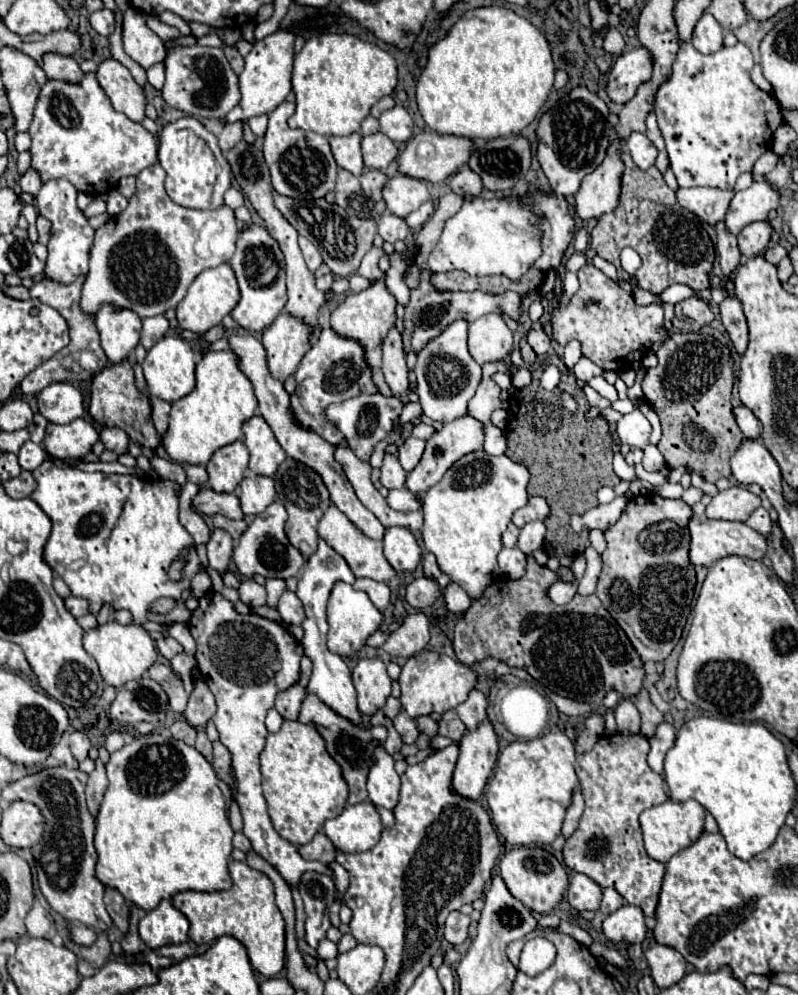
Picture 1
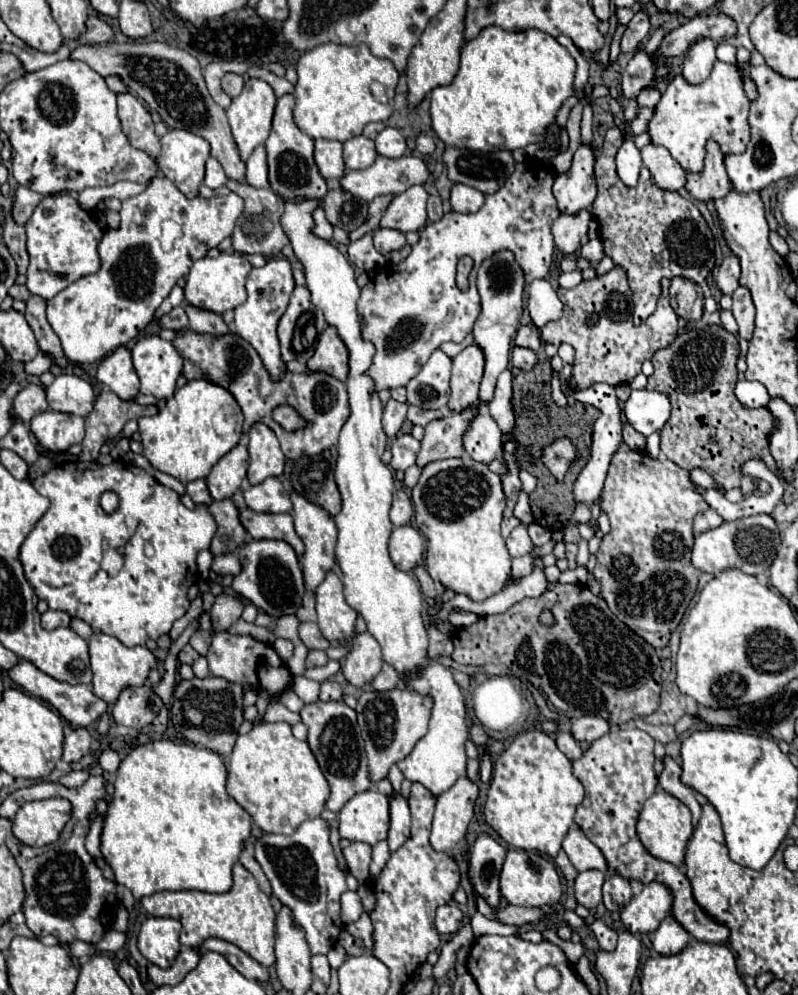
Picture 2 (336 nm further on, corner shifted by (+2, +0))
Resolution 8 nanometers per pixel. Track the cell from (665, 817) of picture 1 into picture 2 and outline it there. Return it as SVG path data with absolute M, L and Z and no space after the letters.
M659 788L643 804L643 810L641 810L639 822L637 822L637 836L639 836L641 844L645 846L645 850L651 856L655 856L659 860L665 860L665 862L671 862L675 866L681 866L687 842L693 836L691 812L689 812L689 808L683 802L679 802L675 796L667 794L663 788Z

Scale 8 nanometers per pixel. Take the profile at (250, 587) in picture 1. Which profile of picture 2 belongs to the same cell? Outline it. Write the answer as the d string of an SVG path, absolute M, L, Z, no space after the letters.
M219 594L211 608L211 622L215 632L225 632L233 622L241 618L245 604L241 598L231 594Z

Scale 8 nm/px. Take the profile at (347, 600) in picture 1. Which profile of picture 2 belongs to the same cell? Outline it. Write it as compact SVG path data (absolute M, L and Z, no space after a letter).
M327 572L315 592L315 602L319 618L317 624L329 642L349 640L355 636L357 612L345 602L343 582L335 572Z

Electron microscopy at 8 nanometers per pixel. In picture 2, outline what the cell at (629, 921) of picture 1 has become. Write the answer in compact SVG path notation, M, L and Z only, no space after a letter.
M659 882L647 884L621 912L625 930L633 934L655 932L661 920L671 912L671 892Z

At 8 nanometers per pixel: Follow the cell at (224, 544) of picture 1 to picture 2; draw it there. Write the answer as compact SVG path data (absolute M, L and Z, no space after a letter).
M223 554L223 556L215 556L213 558L213 566L211 566L217 574L239 574L241 572L241 564L233 554Z

